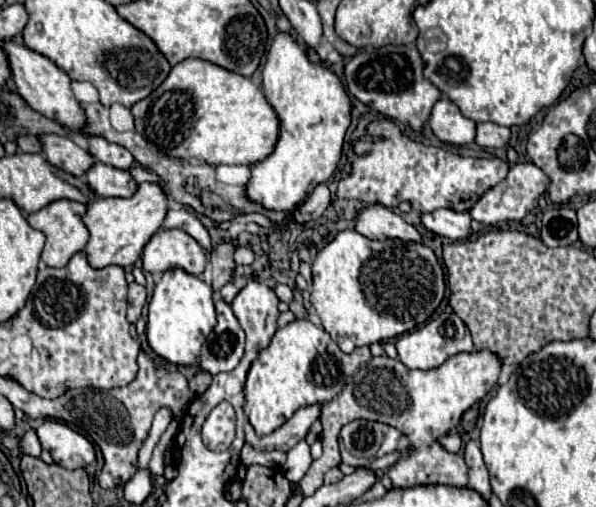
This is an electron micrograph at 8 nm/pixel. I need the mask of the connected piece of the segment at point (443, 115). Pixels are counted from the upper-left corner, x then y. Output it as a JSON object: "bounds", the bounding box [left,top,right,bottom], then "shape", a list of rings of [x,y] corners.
{"bounds":[430,97,476,145],"shape":[[[442,97],[434,105],[430,127],[440,141],[452,145],[468,145],[476,137],[476,121],[464,117],[462,111],[448,97]]]}

